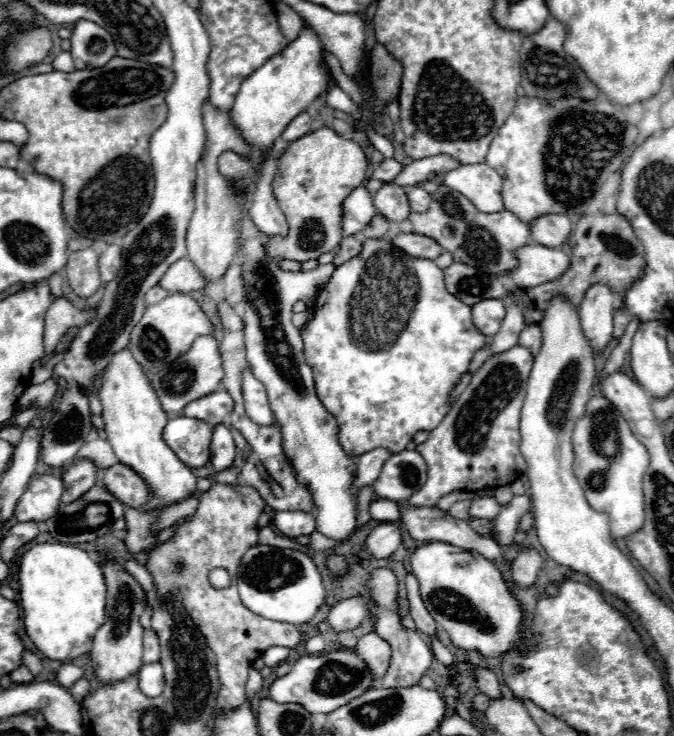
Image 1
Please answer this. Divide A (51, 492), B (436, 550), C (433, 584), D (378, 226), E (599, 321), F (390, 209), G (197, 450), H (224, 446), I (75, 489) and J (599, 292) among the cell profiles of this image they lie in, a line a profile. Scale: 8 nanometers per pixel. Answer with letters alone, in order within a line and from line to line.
A
B C
D
E J
F
G
H
I

